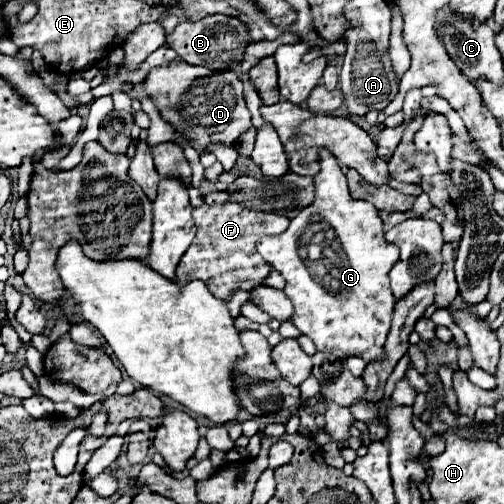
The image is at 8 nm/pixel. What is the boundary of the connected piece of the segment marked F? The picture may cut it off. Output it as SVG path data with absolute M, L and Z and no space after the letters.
M238 202L194 208L192 216L197 227L195 240L183 254L175 282L187 284L191 280L203 280L209 292L221 300L229 298L235 290L251 290L263 284L263 278L271 272L261 254L255 252L255 242L265 234L281 234L289 226L289 218L275 212L255 212L245 209Z

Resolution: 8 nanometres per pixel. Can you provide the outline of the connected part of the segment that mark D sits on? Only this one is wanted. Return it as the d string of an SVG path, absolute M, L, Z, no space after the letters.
M173 60L165 66L151 68L141 82L141 90L153 100L163 120L201 146L207 142L235 144L239 134L251 128L251 114L243 100L243 82L233 70L207 70L205 66Z

